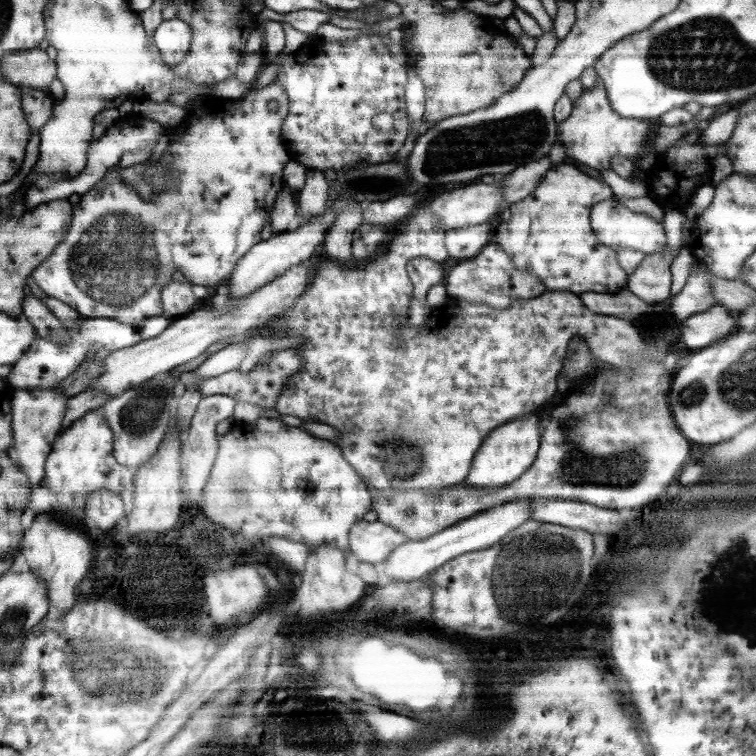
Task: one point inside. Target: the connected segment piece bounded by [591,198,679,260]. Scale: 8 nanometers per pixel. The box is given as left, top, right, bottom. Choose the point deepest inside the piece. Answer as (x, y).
(617, 226)

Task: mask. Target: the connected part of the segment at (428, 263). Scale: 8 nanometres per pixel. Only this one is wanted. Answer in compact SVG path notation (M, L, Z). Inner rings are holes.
M426 257L412 258L412 260L408 261L408 276L414 282L414 296L423 304L430 304L429 300L426 301L430 287L444 282L447 269L442 263Z

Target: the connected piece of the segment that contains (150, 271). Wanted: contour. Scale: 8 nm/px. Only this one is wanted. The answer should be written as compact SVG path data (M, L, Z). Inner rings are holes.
M275 80L268 86L264 86L264 88L251 90L242 99L235 100L232 104L228 102L226 97L205 96L203 99L204 101L200 108L193 108L193 110L188 111L187 118L178 127L174 130L168 130L169 135L174 135L175 141L174 143L169 143L164 155L158 162L171 170L169 172L171 176L170 182L176 180L176 186L172 190L154 194L154 198L150 202L144 202L138 192L134 190L134 187L128 186L126 188L124 184L127 183L124 183L118 175L109 173L107 178L101 180L91 192L81 195L78 204L72 205L73 223L67 231L65 239L57 245L50 257L33 270L32 278L48 297L62 300L70 308L74 308L79 316L84 319L112 319L122 324L140 325L145 320L152 318L152 316L158 316L158 314L164 312L165 307L162 304L161 292L168 284L172 283L172 272L174 270L180 270L192 284L201 284L214 290L232 276L238 262L248 254L251 248L262 241L260 232L262 232L262 228L266 224L271 224L271 214L274 210L275 200L283 187L283 168L290 161L288 152L286 152L287 147L281 143L282 123L289 113L288 95L280 86L280 82ZM272 100L278 103L279 107L276 111L268 109L268 103L272 102Z

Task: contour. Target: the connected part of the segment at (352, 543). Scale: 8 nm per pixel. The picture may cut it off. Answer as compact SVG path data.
M380 521L357 522L349 532L349 548L362 562L376 567L388 558L396 548L408 542L398 529Z

